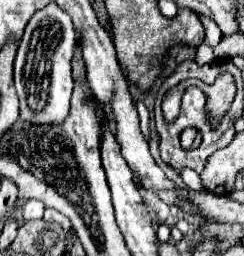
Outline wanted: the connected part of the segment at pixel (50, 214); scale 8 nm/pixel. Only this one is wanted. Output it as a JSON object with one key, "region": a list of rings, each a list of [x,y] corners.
{"region":[[[46,209],[46,211],[44,211],[44,219],[46,219],[46,221],[56,221],[56,223],[60,223],[60,225],[64,227],[64,231],[68,231],[68,235],[70,235],[72,225],[70,225],[70,219],[68,219],[66,215],[58,213],[56,209]]]}

